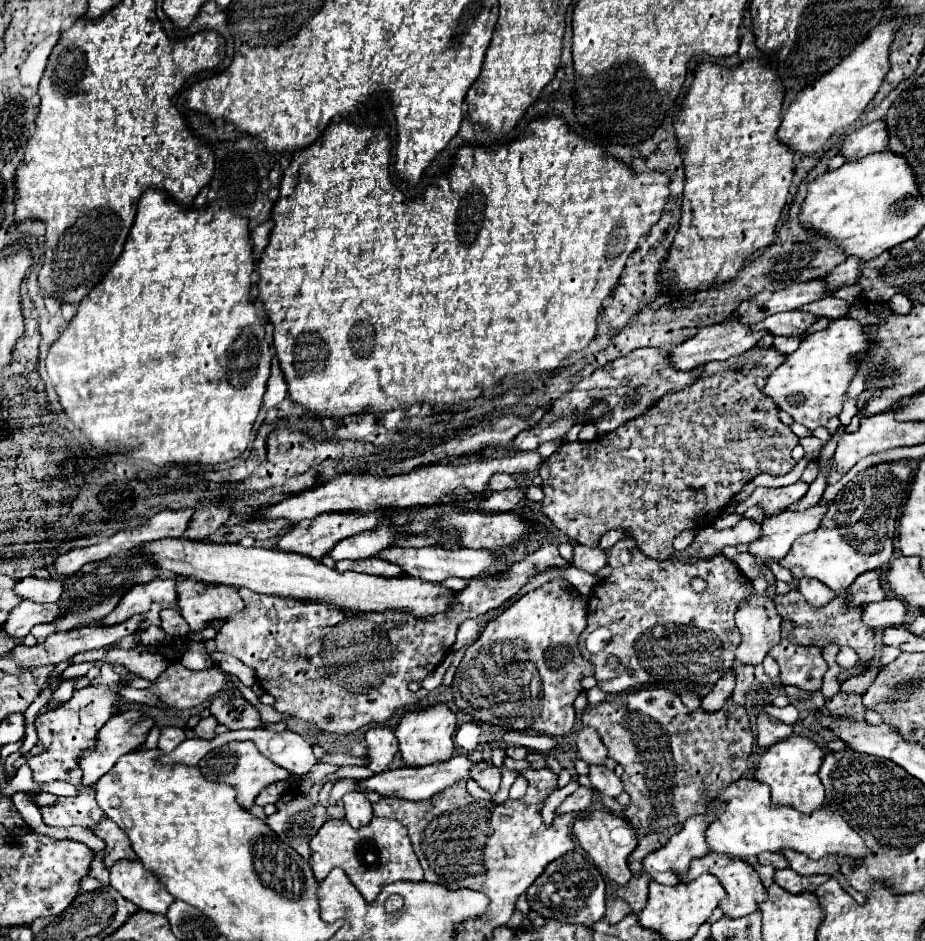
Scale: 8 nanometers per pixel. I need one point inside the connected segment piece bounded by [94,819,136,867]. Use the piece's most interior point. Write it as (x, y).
(118, 846)

